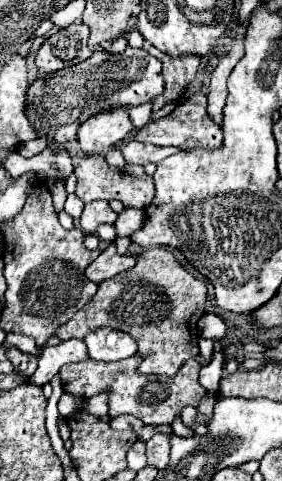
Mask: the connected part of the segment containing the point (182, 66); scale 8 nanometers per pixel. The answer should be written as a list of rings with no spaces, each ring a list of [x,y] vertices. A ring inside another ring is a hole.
[[[148,43],[144,45],[144,49],[162,61],[162,75],[166,81],[164,93],[160,93],[152,101],[152,111],[160,111],[164,105],[170,105],[174,101],[182,101],[186,97],[190,81],[196,79],[200,59],[198,57],[168,57]]]

